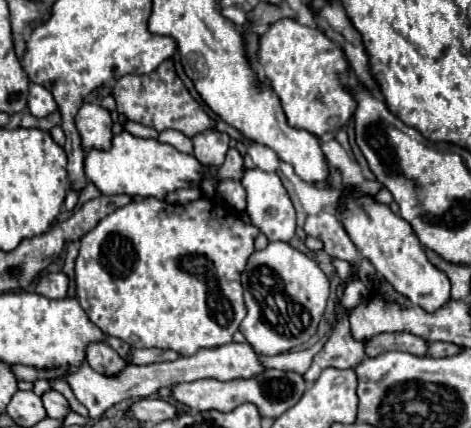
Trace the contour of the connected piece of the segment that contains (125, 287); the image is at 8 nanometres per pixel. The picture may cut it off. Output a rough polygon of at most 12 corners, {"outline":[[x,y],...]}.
{"outline":[[201,194],[81,238],[77,300],[193,356],[247,314],[257,226]]}

